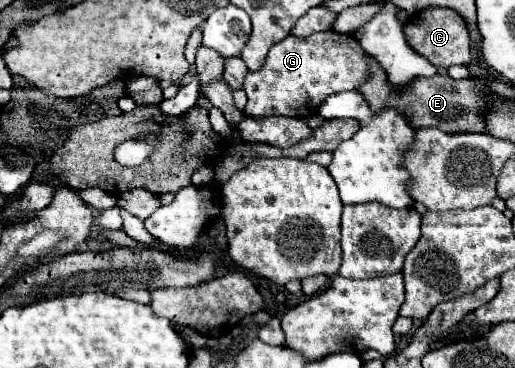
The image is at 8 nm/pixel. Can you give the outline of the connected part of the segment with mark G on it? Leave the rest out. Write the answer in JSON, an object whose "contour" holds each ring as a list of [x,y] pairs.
{"contour":[[[337,31],[313,33],[305,39],[285,37],[275,43],[259,71],[249,71],[243,81],[247,93],[245,115],[249,117],[271,117],[271,115],[291,115],[309,117],[315,115],[321,101],[339,91],[355,89],[367,77],[367,61],[361,59],[361,45],[353,35],[343,35]]]}

